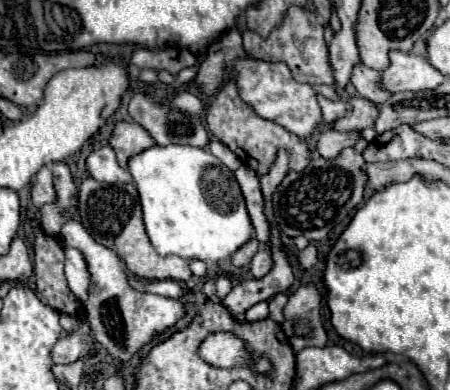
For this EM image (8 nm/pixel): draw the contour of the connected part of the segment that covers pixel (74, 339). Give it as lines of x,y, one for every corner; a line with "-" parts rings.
82,320
80,330
74,334
66,334
62,336
54,348
52,348
52,360
54,364
72,364
74,360
88,356
88,352
92,350
92,332
86,320

